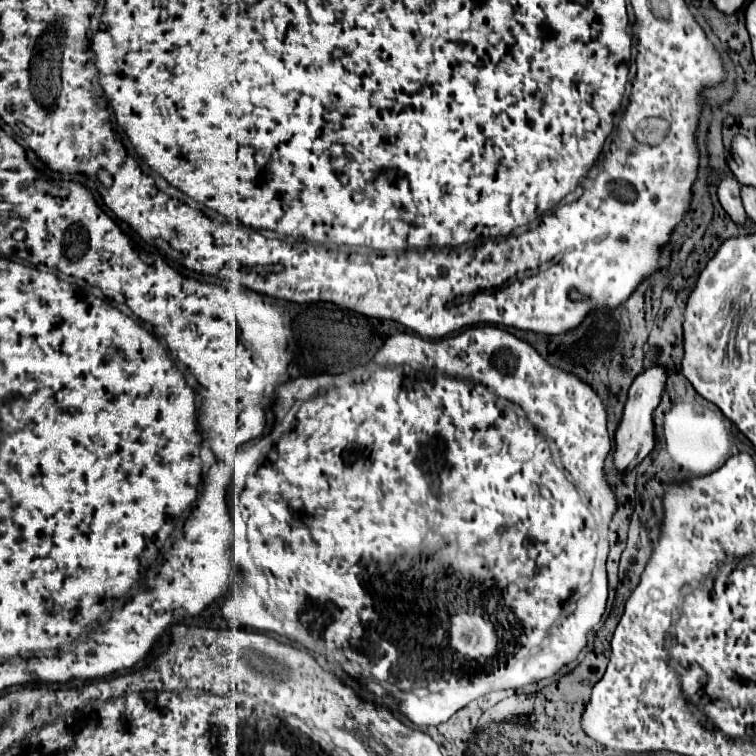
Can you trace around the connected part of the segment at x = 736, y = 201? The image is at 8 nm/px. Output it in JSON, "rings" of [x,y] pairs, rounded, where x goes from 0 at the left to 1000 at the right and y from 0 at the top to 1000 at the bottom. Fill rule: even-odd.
{"rings":[[[956,234],[951,239],[951,250],[948,250],[948,258],[951,258],[951,266],[956,271],[956,276],[962,279],[962,284],[970,290],[970,295],[975,298],[985,298],[991,292],[985,276],[983,276],[983,269],[980,269],[980,245],[967,237],[967,234]]]}

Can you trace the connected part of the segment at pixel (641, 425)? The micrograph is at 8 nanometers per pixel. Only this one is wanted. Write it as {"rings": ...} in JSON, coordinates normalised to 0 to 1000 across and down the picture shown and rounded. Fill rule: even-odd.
{"rings":[[[858,485],[853,488],[835,509],[832,525],[827,533],[824,554],[819,560],[819,567],[813,573],[816,583],[816,597],[813,597],[813,620],[827,623],[827,620],[840,620],[866,591],[866,570],[864,570],[864,544],[869,541],[874,530],[874,520],[880,515],[882,504],[882,488],[880,485]]]}

